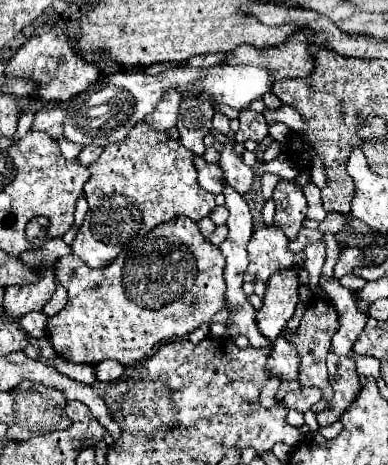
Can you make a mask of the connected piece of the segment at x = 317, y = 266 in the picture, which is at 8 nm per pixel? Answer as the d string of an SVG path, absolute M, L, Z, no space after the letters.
M322 240L308 244L304 248L304 254L306 254L304 268L310 272L310 286L316 286L320 282L320 270L324 266L324 252L326 252L326 244Z

